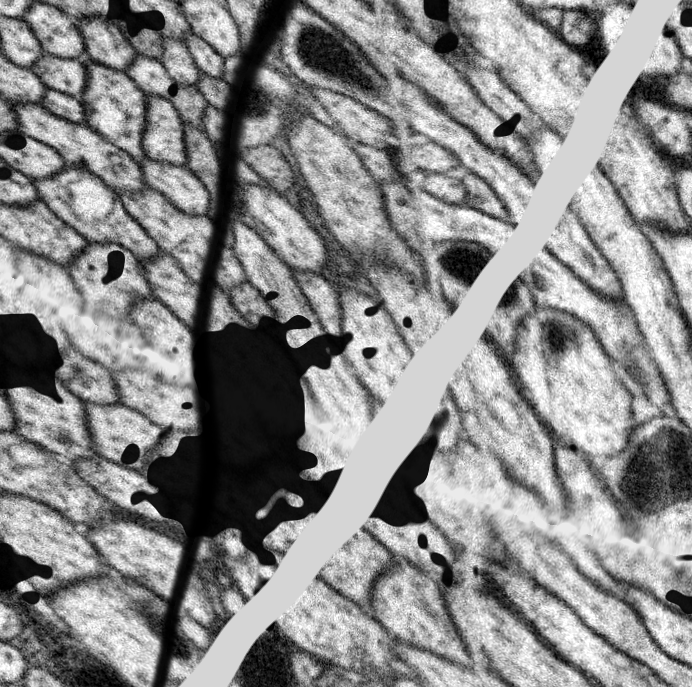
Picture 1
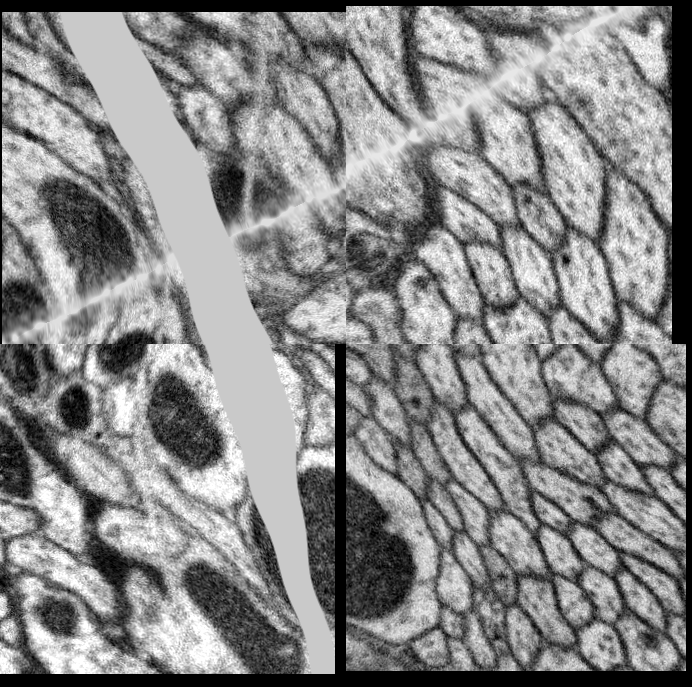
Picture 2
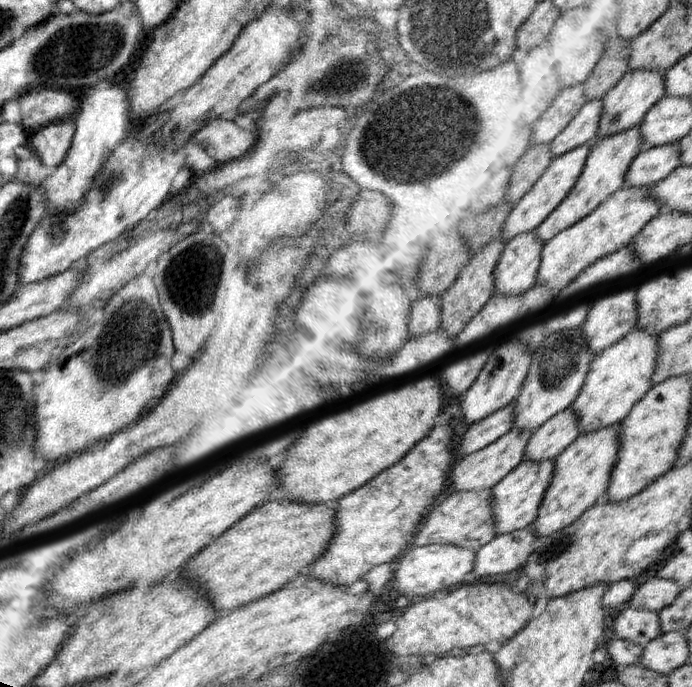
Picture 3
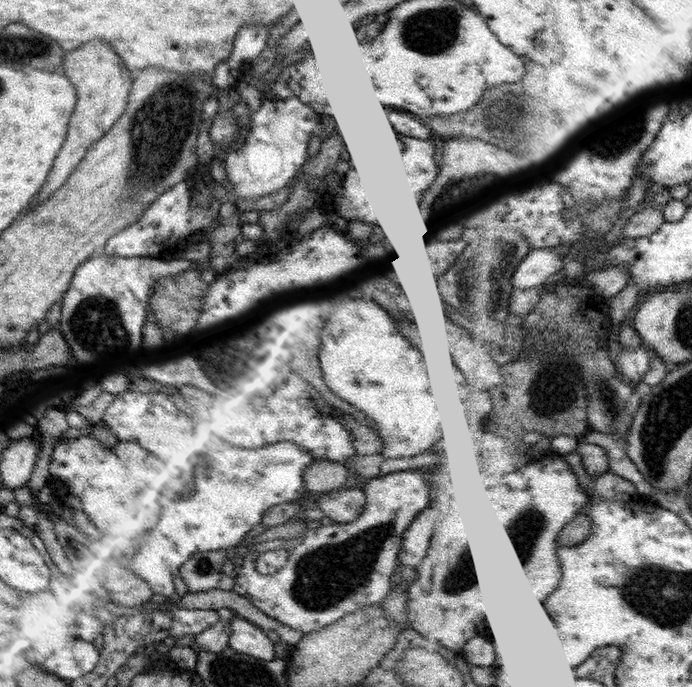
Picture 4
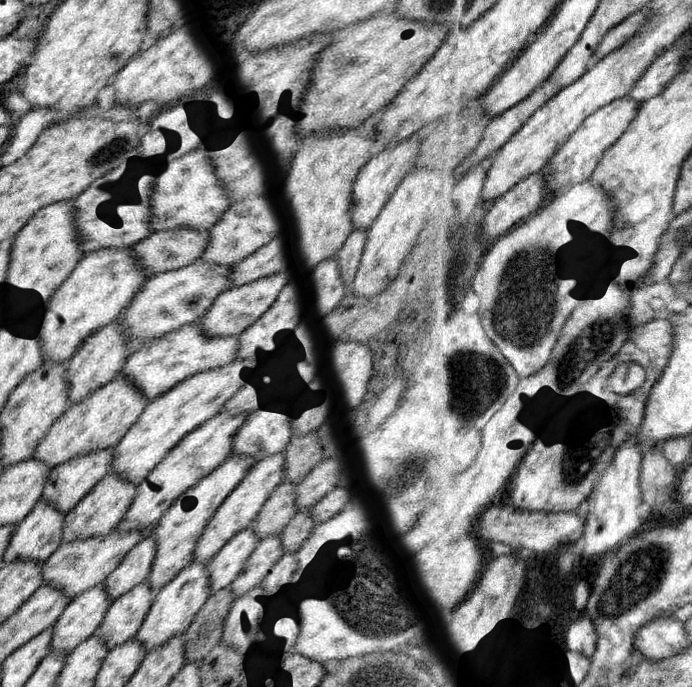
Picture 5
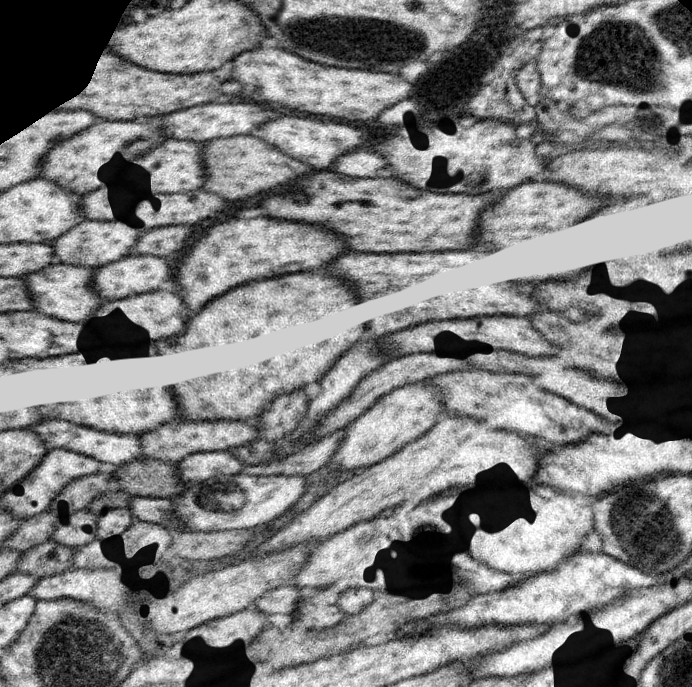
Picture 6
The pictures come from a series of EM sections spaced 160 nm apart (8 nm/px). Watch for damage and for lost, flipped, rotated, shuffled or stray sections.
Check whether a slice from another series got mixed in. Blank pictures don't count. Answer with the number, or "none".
4

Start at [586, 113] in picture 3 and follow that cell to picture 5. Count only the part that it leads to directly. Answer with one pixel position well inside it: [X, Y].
[226, 566]

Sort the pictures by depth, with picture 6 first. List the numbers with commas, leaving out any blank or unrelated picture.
6, 1, 3, 5, 2

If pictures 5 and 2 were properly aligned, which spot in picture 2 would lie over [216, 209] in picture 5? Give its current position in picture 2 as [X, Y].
[517, 184]

